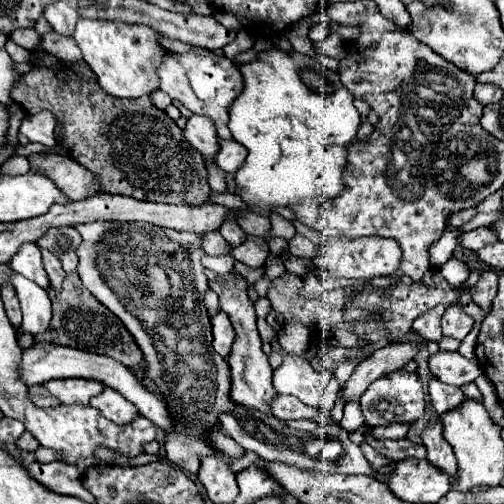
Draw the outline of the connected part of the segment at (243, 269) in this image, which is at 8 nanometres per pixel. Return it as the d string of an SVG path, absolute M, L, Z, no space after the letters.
M237 261L234 265L234 271L237 273L240 273L242 275L248 284L255 284L259 278L262 278L266 272L266 267L260 267L260 268L250 268L247 265Z

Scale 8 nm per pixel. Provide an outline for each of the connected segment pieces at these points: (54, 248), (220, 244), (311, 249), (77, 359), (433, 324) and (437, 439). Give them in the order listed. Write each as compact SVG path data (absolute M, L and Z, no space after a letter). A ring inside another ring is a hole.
M74 227L50 229L38 241L38 247L52 251L62 261L62 267L66 273L76 271L76 265L78 265L76 249L78 249L78 245L80 245L80 237L78 237L78 231Z
M214 231L214 233L208 233L206 239L204 239L204 251L208 255L230 255L232 253L232 245L228 245L228 241L220 235L220 231Z
M296 234L289 241L289 252L295 256L312 259L316 252L316 246L301 234Z
M36 343L28 349L24 349L22 361L20 361L20 379L24 381L24 385L40 385L46 383L50 379L72 379L72 377L80 377L80 379L94 379L104 383L106 387L118 391L120 395L124 395L128 401L132 401L138 409L138 413L146 419L150 419L156 427L164 429L164 431L172 431L174 427L174 419L164 403L162 395L156 395L152 391L148 391L142 381L122 363L116 363L116 359L108 359L106 355L96 355L96 353L86 353L74 347L64 347L64 345L54 345L54 343Z
M438 305L434 307L432 311L426 311L424 315L420 315L412 329L416 333L420 333L426 341L440 341L442 339L442 331L440 331L440 317L442 317L442 311L444 311L444 305Z
M438 419L422 433L422 443L426 447L426 459L428 463L432 463L434 467L438 467L440 471L450 475L450 485L456 485L456 457L452 453L452 447L446 443L446 439L442 437L442 425L438 423Z

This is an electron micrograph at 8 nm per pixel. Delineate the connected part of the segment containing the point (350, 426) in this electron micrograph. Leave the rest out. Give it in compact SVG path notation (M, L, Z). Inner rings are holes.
M348 403L348 407L344 407L344 419L340 421L340 425L348 433L352 433L352 431L356 431L358 427L364 425L364 417L362 417L362 411L360 411L358 403Z

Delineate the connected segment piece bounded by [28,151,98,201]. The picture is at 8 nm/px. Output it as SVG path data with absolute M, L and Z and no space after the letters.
M42 151L28 155L28 161L32 171L52 179L72 201L82 201L98 193L94 175L68 155L58 155L54 151L46 155L46 151Z

